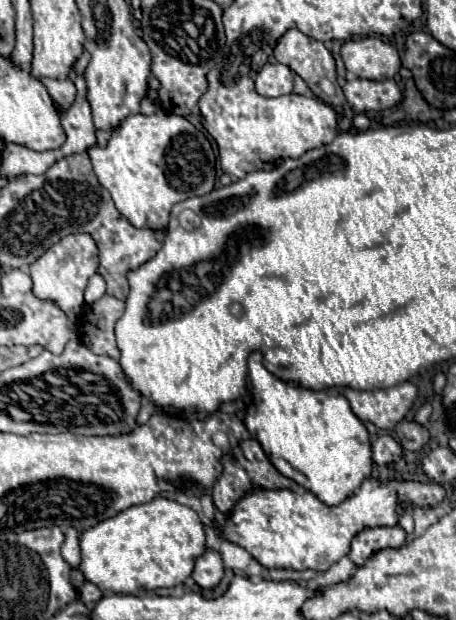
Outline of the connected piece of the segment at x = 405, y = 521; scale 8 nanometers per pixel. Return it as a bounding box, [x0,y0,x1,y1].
[397,506,414,534]

